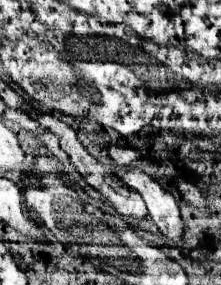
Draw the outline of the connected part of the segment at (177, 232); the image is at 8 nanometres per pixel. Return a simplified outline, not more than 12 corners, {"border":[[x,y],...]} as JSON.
{"border":[[146,173],[128,185],[146,201],[148,215],[170,241],[184,235],[174,197]]}

